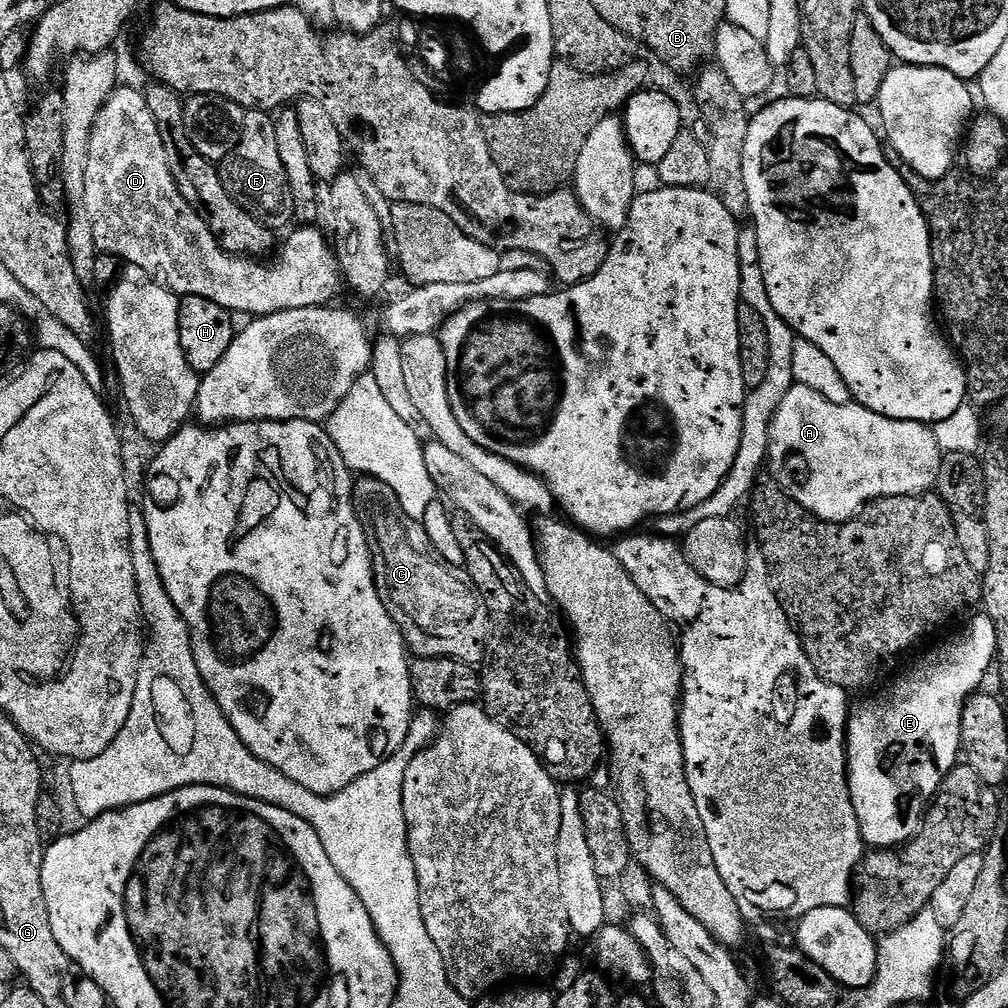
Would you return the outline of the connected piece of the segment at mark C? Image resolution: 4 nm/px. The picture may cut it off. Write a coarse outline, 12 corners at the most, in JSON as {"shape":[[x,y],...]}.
{"shape":[[394,490],[352,500],[382,606],[417,657],[479,665],[484,595]]}

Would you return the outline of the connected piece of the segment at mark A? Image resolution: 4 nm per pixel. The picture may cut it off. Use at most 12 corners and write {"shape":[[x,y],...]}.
{"shape":[[795,383],[767,463],[820,520],[935,485],[935,431]]}

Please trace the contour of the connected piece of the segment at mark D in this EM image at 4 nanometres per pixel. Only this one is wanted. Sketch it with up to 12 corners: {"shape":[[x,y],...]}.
{"shape":[[143,91],[90,134],[83,208],[101,253],[248,318],[331,305],[329,237],[264,265],[182,198]]}

